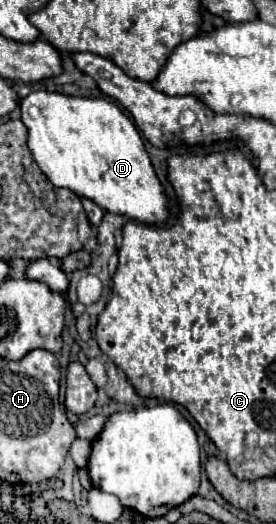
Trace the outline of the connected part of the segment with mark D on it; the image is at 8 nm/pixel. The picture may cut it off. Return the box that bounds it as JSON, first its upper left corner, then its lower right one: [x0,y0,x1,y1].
[19,91,167,225]

